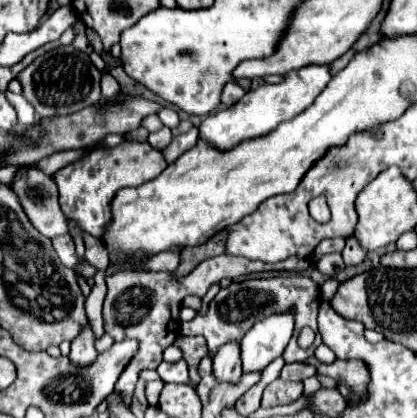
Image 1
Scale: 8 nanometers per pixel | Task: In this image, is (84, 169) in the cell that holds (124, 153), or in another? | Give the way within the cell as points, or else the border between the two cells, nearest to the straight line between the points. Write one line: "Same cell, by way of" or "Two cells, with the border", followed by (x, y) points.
Same cell, by way of (94, 159)

